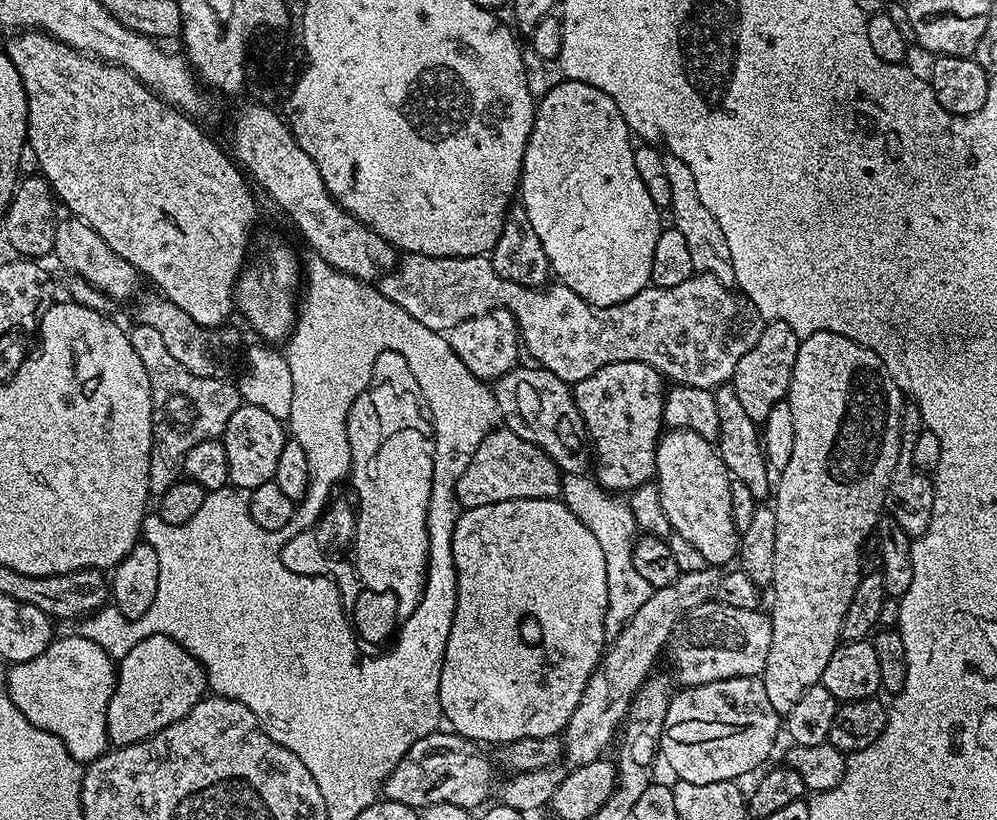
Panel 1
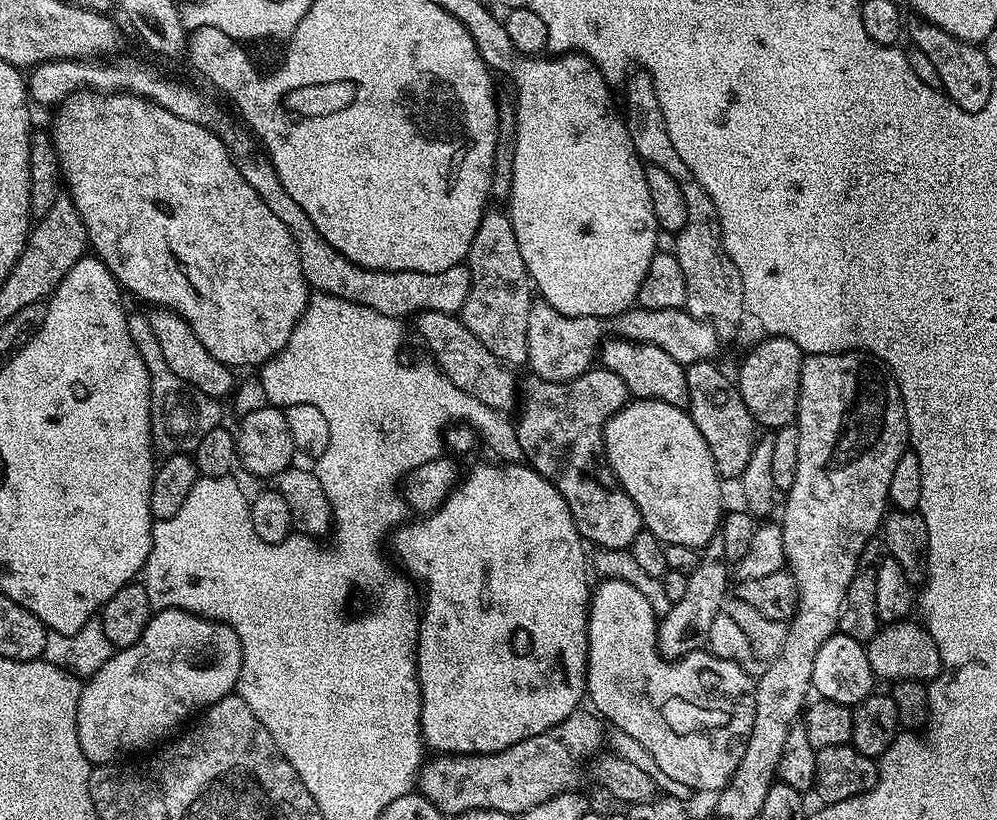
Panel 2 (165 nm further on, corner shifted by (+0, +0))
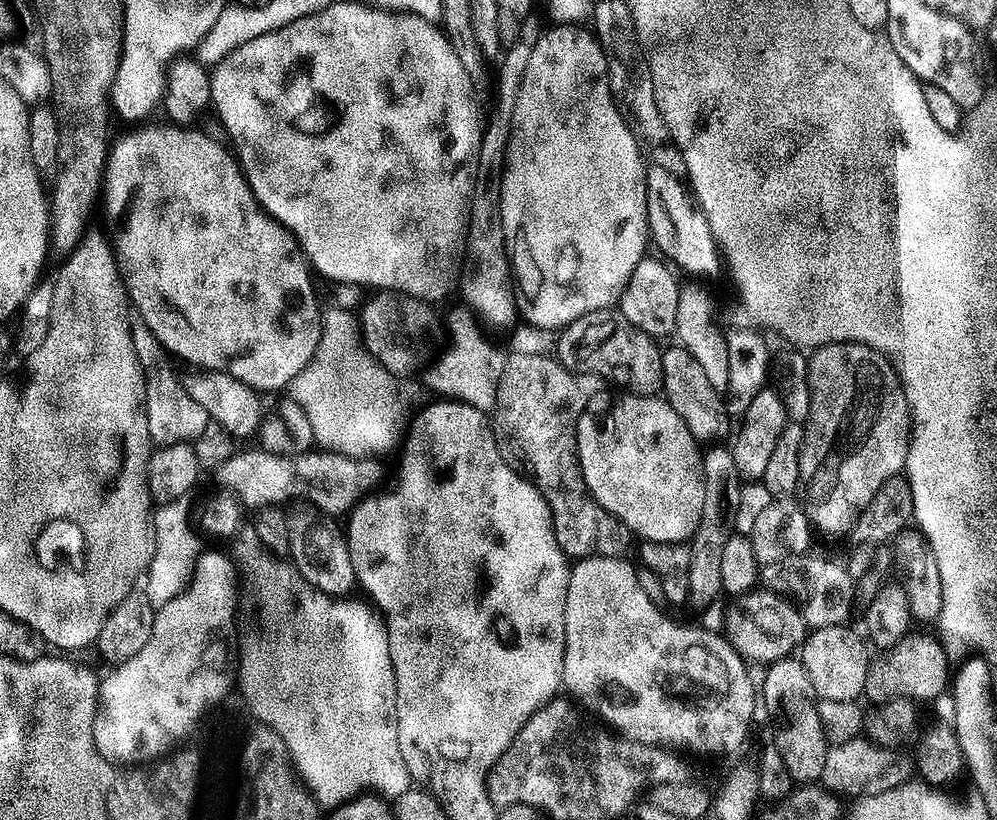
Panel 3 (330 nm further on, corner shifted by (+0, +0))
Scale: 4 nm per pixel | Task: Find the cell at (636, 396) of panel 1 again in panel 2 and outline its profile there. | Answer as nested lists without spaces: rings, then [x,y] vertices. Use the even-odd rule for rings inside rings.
[[[593,366],[588,369],[588,371],[583,372],[578,378],[573,380],[563,380],[562,382],[554,382],[553,380],[544,380],[542,377],[532,374],[529,375],[529,380],[519,385],[518,388],[518,413],[520,412],[520,417],[515,417],[514,423],[516,425],[516,434],[518,436],[518,443],[521,450],[526,454],[527,463],[531,466],[535,472],[542,474],[542,478],[546,478],[551,484],[558,490],[558,494],[562,494],[562,498],[566,498],[566,506],[570,510],[570,514],[574,518],[574,526],[580,531],[580,535],[584,537],[585,541],[589,545],[596,544],[597,549],[631,549],[634,538],[639,532],[644,528],[644,519],[642,514],[638,510],[638,506],[634,506],[634,502],[630,498],[630,494],[626,494],[620,485],[616,482],[616,477],[612,475],[611,471],[601,461],[598,457],[603,453],[604,450],[604,427],[606,422],[610,417],[613,416],[615,412],[620,411],[625,404],[629,403],[630,393],[626,382],[622,382],[622,378],[618,378],[616,372],[611,372],[605,368],[599,366]]]

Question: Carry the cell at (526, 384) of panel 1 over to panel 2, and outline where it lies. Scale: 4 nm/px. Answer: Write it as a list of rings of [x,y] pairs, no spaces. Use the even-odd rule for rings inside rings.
[[[422,312],[416,322],[416,328],[420,331],[425,346],[432,351],[431,359],[435,367],[446,373],[450,382],[458,386],[458,390],[466,390],[466,394],[478,398],[478,402],[501,414],[511,413],[511,408],[513,411],[517,407],[518,379],[516,380],[515,374],[512,373],[515,371],[497,360],[494,354],[490,354],[490,350],[486,350],[486,346],[482,346],[482,342],[478,342],[474,334],[470,334],[459,315],[451,312]]]

